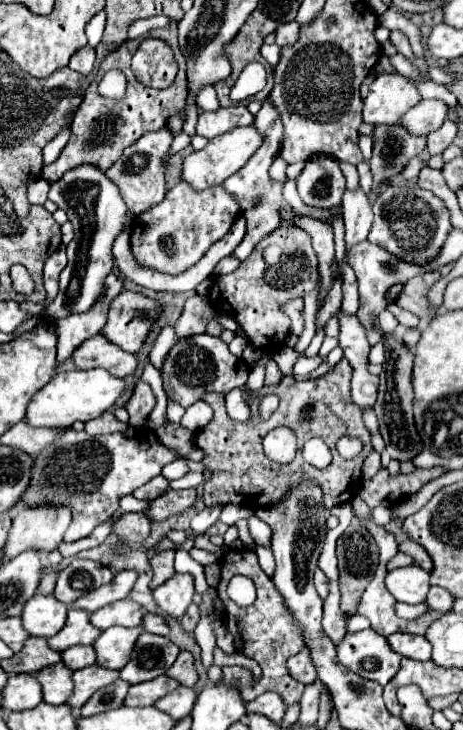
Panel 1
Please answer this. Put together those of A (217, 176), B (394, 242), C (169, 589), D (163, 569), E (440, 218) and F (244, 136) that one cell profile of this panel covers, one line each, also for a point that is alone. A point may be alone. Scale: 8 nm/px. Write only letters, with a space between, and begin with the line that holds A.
A F
B E
C
D

